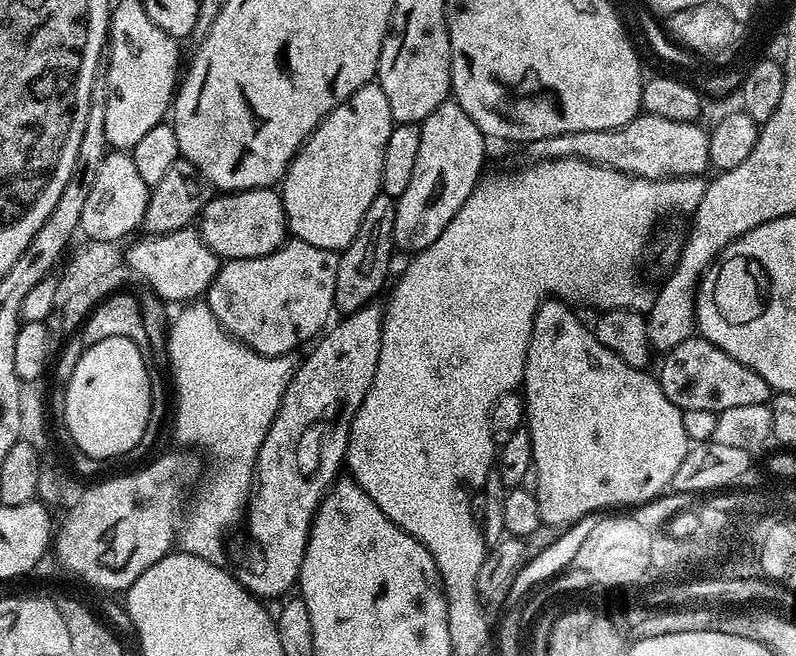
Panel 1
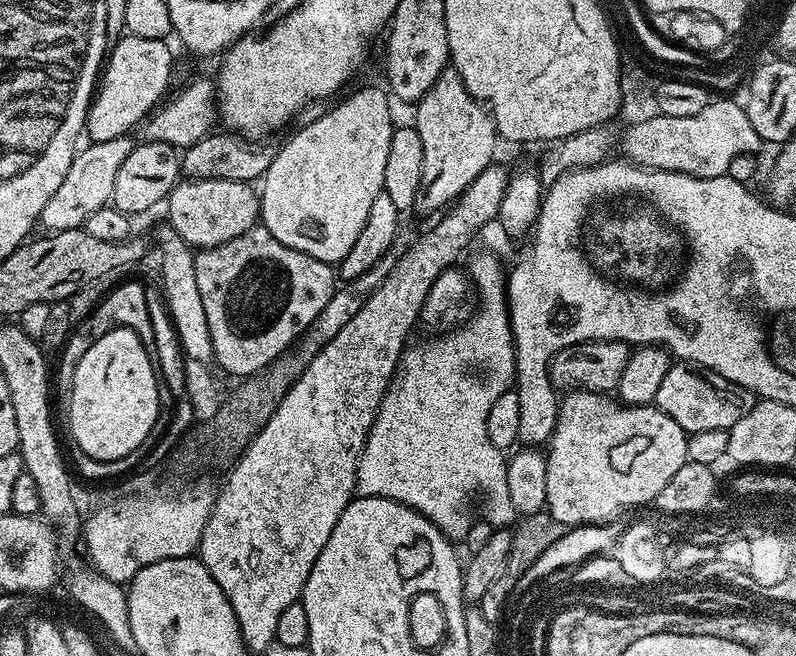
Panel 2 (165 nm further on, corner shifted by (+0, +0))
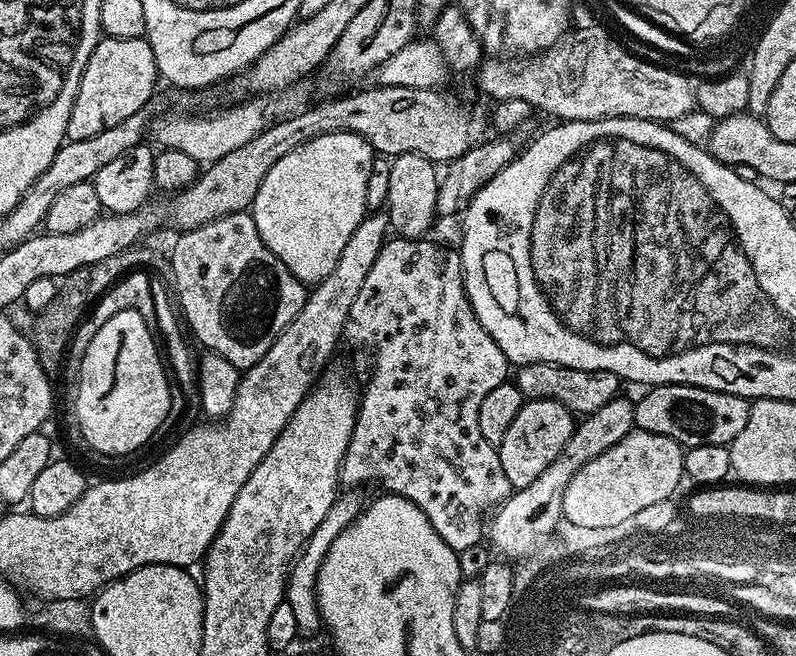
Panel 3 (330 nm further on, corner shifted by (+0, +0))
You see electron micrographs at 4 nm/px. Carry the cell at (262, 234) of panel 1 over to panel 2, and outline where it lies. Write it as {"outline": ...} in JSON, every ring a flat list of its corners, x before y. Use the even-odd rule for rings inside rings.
{"outline":[[181,179,168,195,167,208,167,227,173,228,193,250,213,248,222,242,230,242,230,238,238,238,238,234,246,234,246,230,257,227,260,220,260,198,257,189,242,180]]}

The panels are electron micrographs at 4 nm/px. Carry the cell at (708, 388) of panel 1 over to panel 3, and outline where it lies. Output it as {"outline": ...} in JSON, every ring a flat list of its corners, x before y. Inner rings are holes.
{"outline":[[657,384,649,387,641,400,635,401,634,418,636,428,641,432,662,434,685,449,694,446,731,445,738,434,746,427,746,418,750,418,752,404,743,396,726,394,702,386,689,384]]}

